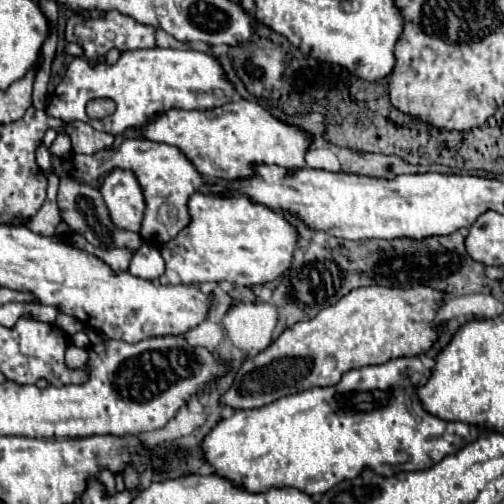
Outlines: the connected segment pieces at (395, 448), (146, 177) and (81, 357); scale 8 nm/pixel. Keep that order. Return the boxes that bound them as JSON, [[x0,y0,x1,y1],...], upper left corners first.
[[201,357,481,497],[61,139,207,245],[65,345,87,369]]

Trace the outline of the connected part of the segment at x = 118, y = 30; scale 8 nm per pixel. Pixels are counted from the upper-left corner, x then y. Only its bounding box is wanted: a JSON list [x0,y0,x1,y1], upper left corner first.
[65,11,155,59]

